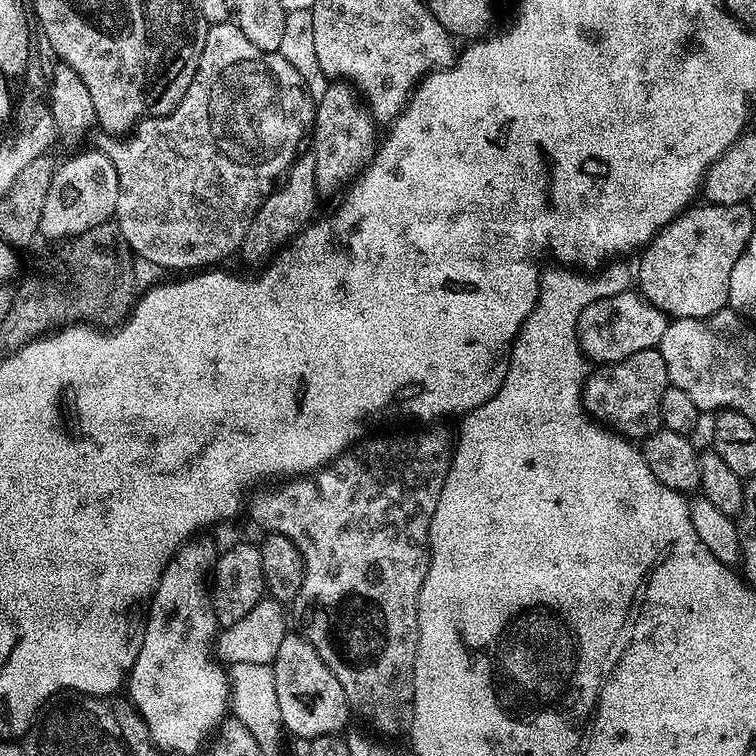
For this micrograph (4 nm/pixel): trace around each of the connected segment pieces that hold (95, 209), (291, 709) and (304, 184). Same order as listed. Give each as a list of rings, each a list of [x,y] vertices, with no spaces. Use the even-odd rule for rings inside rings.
[[[107,151],[80,152],[69,158],[65,164],[57,163],[53,174],[53,182],[43,203],[42,218],[39,235],[48,240],[63,242],[73,236],[82,234],[86,230],[94,230],[94,226],[109,223],[116,216],[118,207],[118,170],[114,170],[114,162],[109,158]]]
[[[287,634],[282,639],[276,660],[271,663],[274,670],[274,690],[278,690],[278,710],[282,710],[282,722],[289,733],[311,738],[331,736],[345,731],[350,705],[342,690],[342,682],[322,662],[318,650],[310,646],[303,634]]]
[[[311,150],[301,151],[254,214],[254,218],[250,222],[250,230],[246,230],[242,256],[248,260],[265,259],[264,261],[267,261],[273,253],[283,248],[293,236],[312,223],[318,212],[316,209],[318,189],[314,178],[314,168],[314,154]]]

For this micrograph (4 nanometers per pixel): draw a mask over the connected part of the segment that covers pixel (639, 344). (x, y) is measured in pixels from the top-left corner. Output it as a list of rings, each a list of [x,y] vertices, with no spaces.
[[[629,290],[586,306],[580,315],[576,333],[580,339],[580,349],[589,361],[597,365],[613,364],[622,362],[622,358],[630,358],[630,354],[638,354],[638,350],[650,350],[659,346],[668,323],[669,317],[662,310],[648,303],[639,291]]]

